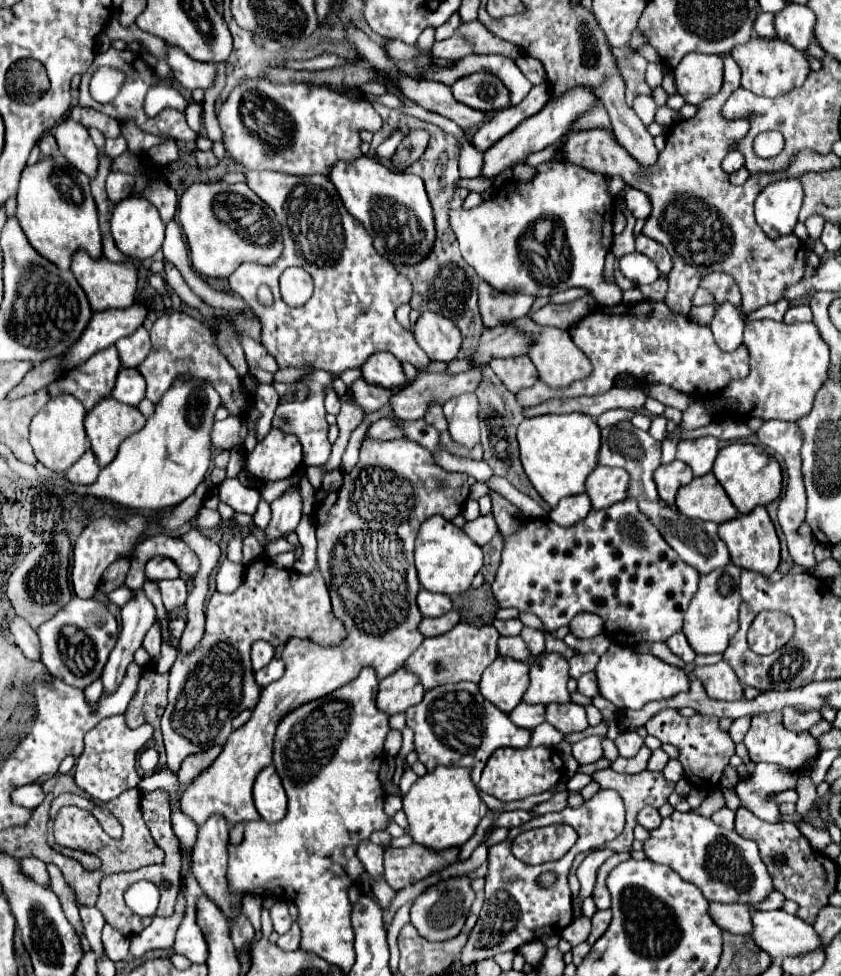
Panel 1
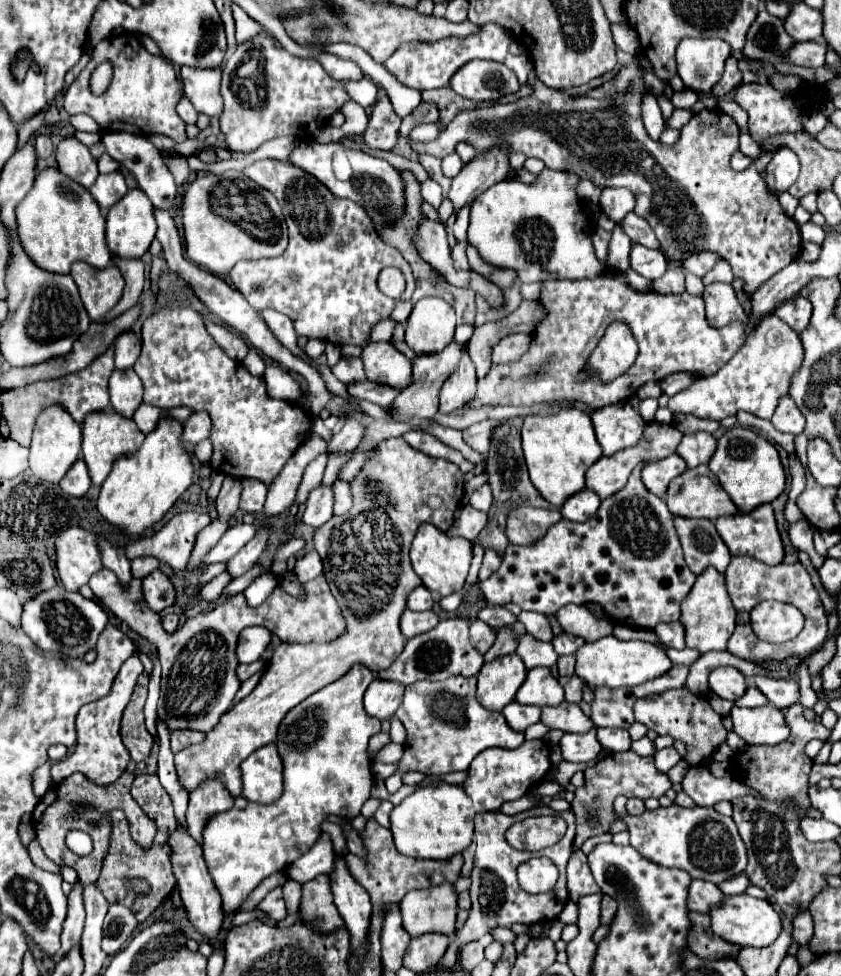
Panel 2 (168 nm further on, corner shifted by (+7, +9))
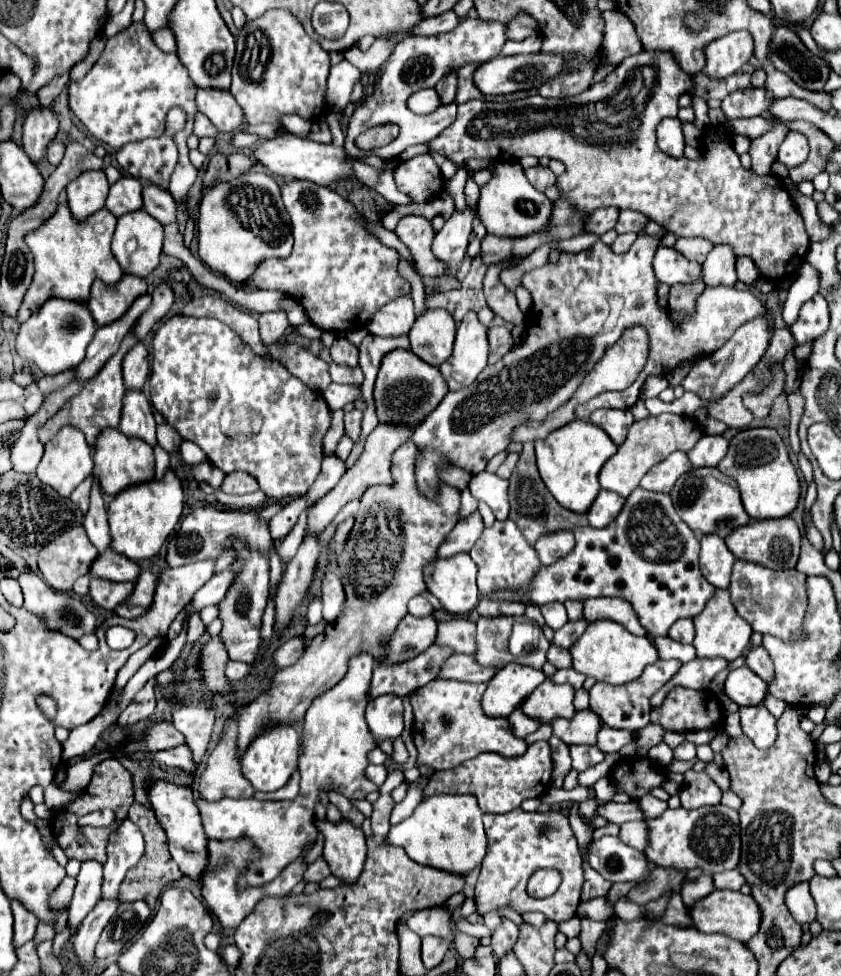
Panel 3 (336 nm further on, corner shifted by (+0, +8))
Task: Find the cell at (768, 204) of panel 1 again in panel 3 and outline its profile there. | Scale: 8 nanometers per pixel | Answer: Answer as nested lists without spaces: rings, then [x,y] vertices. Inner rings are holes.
[[[788,133],[778,151],[778,161],[788,169],[798,167],[808,157],[808,141],[800,133]]]

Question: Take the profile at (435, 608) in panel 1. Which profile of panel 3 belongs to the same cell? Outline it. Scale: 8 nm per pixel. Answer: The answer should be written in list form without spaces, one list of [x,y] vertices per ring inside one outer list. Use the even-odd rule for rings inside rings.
[[[416,595],[408,603],[408,613],[412,613],[414,617],[424,617],[424,615],[430,615],[432,611],[434,611],[434,607],[430,605],[430,601],[424,595]]]

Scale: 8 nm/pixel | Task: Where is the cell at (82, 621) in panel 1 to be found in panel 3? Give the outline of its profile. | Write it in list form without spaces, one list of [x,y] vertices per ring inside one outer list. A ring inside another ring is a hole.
[[[22,575],[20,577],[20,587],[22,587],[22,593],[24,593],[24,607],[32,615],[36,615],[48,629],[60,631],[60,633],[64,633],[72,639],[80,639],[82,635],[96,631],[96,627],[98,627],[96,615],[72,591],[70,593],[52,591],[52,587],[48,587],[48,583],[44,583],[42,577],[34,577],[34,575]]]

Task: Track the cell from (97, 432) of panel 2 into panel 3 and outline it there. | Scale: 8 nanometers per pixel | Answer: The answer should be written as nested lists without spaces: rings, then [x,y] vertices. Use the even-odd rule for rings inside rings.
[[[106,427],[98,437],[94,445],[94,473],[96,479],[100,479],[100,489],[108,495],[116,495],[122,489],[148,481],[154,477],[154,451],[148,443],[142,443],[142,439],[126,437],[120,429]]]

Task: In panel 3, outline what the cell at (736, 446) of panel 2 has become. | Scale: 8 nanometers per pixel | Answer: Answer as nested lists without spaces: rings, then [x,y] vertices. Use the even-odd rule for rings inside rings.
[[[768,427],[742,429],[738,435],[732,437],[730,449],[726,457],[718,463],[718,469],[724,475],[736,479],[744,509],[752,519],[786,517],[798,505],[800,481],[794,465],[790,463],[786,445],[782,443],[780,435],[774,429]]]

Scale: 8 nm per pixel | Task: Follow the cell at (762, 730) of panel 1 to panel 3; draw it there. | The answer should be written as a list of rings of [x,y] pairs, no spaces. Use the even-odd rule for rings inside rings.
[[[740,707],[740,723],[744,735],[752,739],[752,743],[760,749],[772,747],[772,741],[776,741],[778,729],[776,729],[776,717],[768,713],[768,709],[762,707]]]

